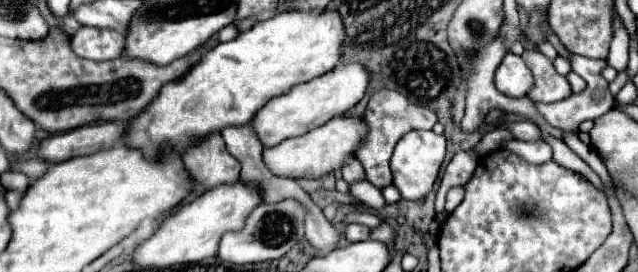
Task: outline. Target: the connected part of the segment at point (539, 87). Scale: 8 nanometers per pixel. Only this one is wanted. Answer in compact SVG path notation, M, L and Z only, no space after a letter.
M525 50L523 60L535 76L535 86L529 92L529 98L533 102L557 102L571 94L567 78L557 74L553 62L539 50Z

